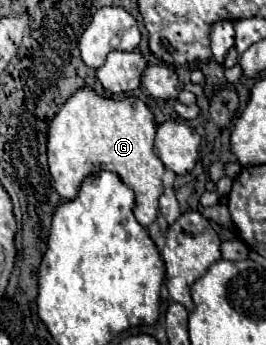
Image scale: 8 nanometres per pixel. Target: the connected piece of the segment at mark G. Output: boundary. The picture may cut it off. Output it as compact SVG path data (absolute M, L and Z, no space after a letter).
M78 89L58 111L58 115L50 123L50 133L48 133L48 165L50 173L54 177L54 187L60 193L62 199L74 199L78 195L78 189L82 181L98 171L112 171L116 173L136 195L136 205L134 205L134 215L142 227L148 229L150 223L154 223L158 215L158 197L164 193L162 185L162 175L164 175L164 165L162 161L154 155L152 145L154 145L154 135L156 135L156 123L152 111L134 97L126 97L122 101L114 101L108 97L100 97L94 89Z

